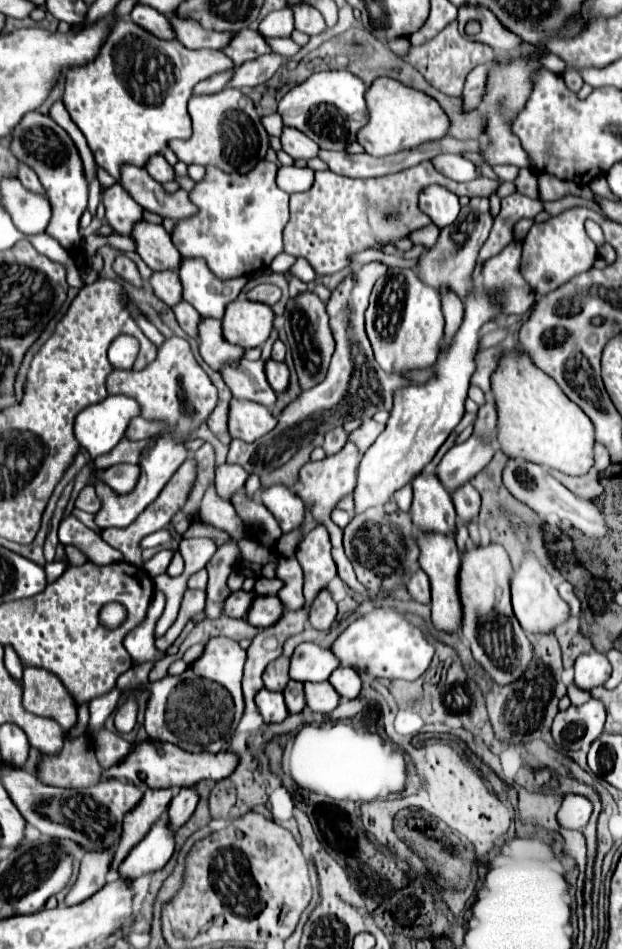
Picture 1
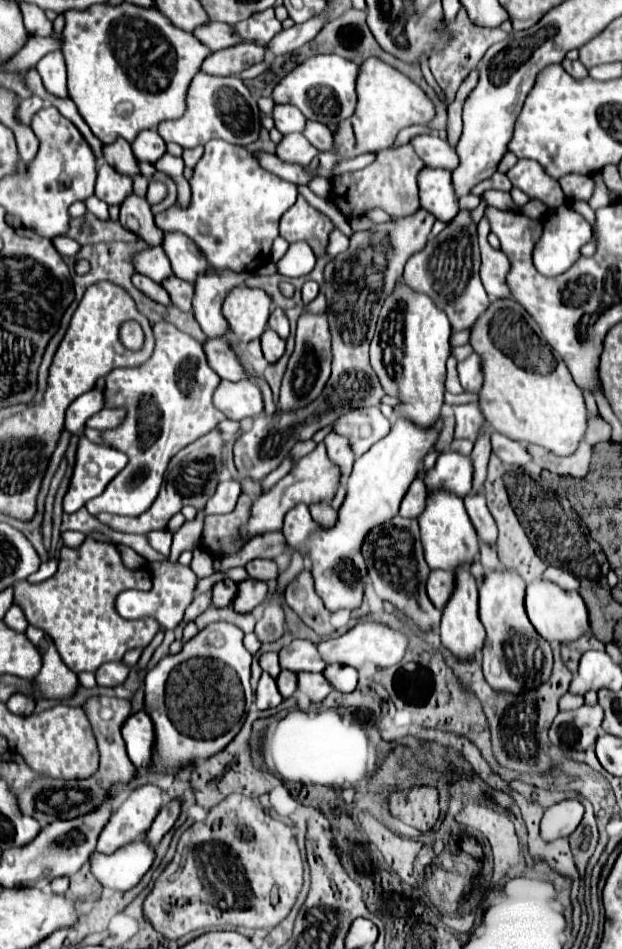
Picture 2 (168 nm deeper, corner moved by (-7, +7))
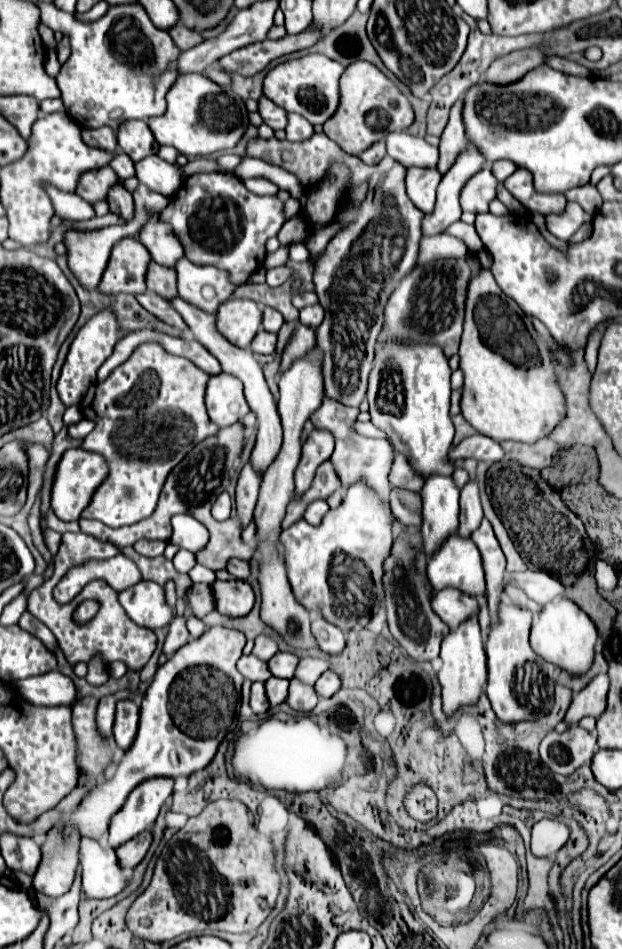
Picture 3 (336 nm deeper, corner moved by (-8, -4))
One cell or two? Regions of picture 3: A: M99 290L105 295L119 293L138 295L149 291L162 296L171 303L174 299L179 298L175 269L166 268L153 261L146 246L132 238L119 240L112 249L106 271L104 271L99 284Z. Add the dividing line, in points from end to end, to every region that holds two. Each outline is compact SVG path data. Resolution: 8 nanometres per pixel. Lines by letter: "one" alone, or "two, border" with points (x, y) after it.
A: two, border (152, 260), (146, 269), (145, 284), (147, 290)

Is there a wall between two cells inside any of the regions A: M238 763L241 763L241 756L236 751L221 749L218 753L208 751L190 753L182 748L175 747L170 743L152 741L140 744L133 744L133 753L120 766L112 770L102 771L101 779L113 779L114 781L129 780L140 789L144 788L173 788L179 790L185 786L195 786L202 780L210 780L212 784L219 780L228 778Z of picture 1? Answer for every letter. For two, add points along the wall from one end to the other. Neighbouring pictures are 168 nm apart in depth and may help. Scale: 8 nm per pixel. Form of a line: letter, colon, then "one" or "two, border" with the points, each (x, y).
A: one

